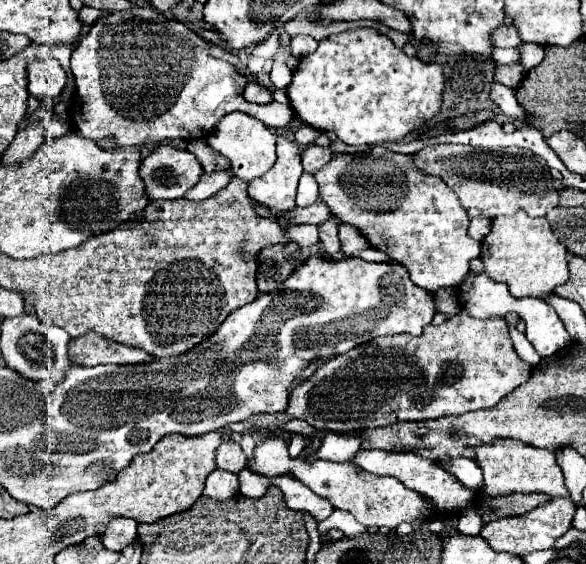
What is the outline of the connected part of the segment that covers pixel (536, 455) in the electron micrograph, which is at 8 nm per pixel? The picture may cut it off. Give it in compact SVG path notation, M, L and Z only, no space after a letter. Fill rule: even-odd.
M461 436L469 446L475 448L475 462L483 470L485 484L481 496L507 496L515 492L543 492L551 498L563 496L569 498L569 492L563 484L563 472L555 462L555 454L541 448L531 448L519 440L493 440L493 444L477 444L473 436Z

